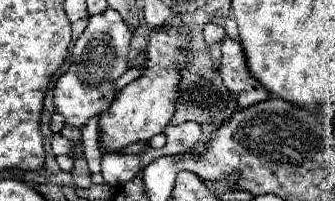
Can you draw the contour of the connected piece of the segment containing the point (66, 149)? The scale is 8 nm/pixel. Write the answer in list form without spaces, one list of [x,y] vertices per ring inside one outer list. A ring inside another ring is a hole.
[[[60,133],[52,135],[52,153],[54,155],[72,155],[74,145],[70,145],[68,139],[64,139]]]

